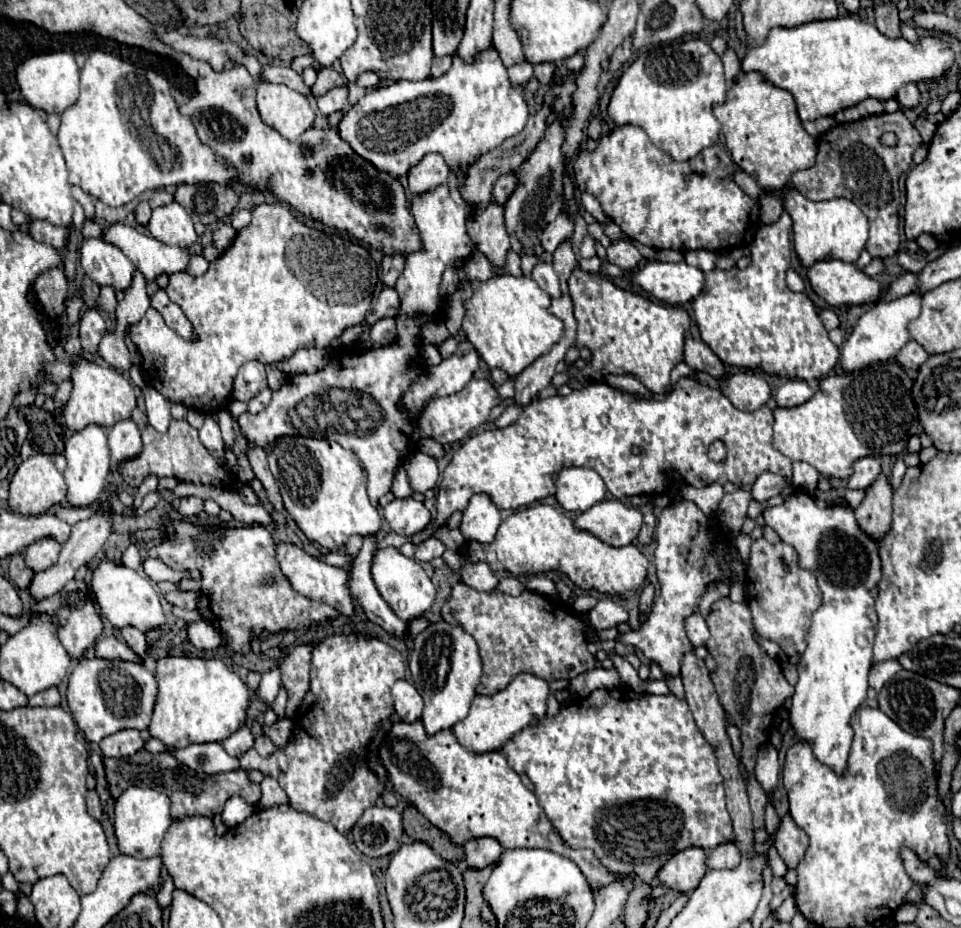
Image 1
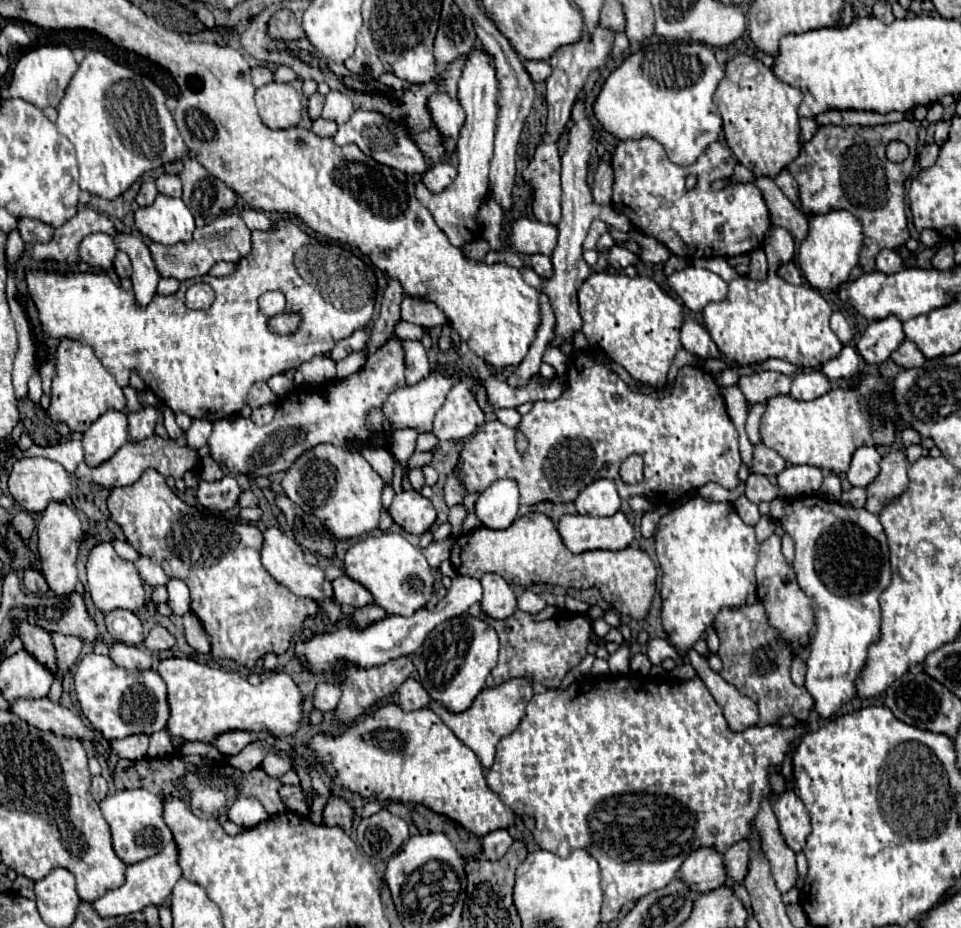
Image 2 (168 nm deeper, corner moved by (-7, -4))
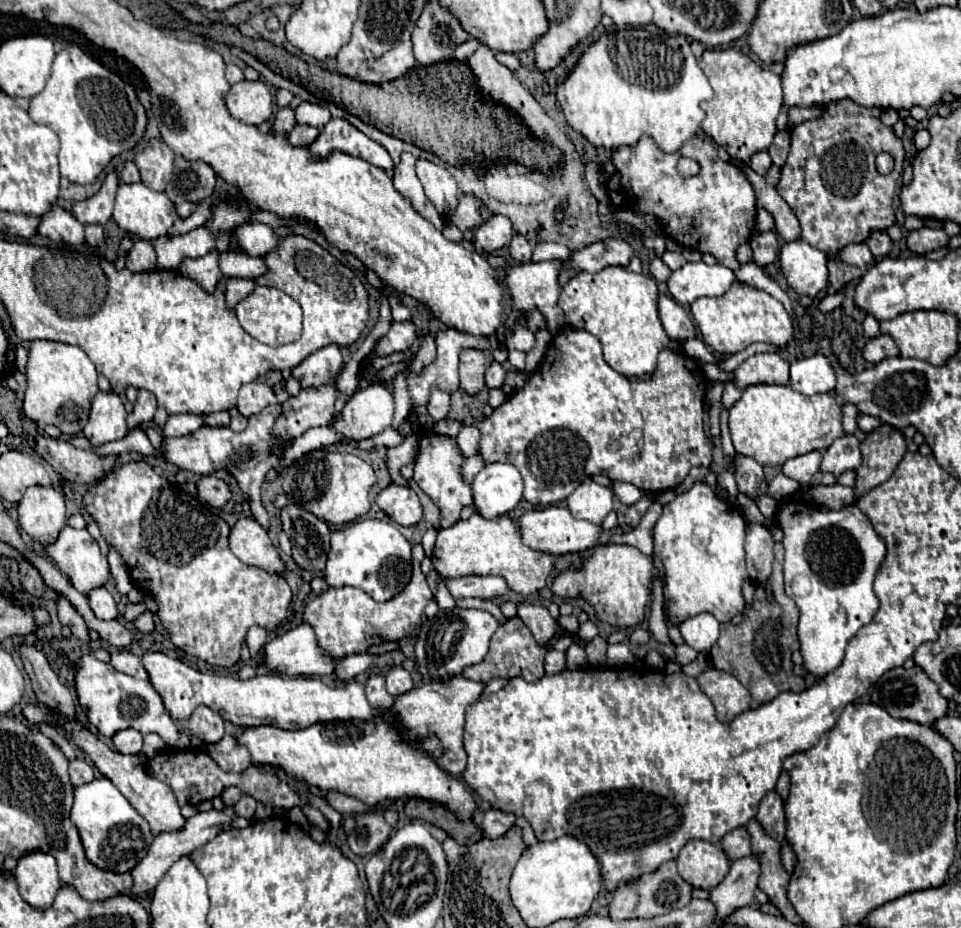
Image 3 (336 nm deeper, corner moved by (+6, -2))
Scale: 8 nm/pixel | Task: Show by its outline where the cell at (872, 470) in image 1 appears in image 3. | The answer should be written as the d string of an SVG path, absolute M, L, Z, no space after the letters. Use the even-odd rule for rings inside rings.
M842 436L834 440L830 448L824 450L824 460L820 470L840 476L846 470L856 470L860 462L862 462L862 454L860 454L860 442L856 440L856 436Z

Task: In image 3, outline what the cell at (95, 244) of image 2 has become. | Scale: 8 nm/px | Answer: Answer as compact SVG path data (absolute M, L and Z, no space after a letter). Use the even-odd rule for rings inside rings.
M54 204L44 216L38 218L38 232L56 244L78 246L84 242L84 226L70 210L64 210L58 204Z

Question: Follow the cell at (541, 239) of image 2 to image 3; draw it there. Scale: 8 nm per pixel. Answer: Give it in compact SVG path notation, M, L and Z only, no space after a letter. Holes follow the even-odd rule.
M490 216L484 224L474 230L472 246L478 254L490 254L506 244L510 244L514 228L506 216Z

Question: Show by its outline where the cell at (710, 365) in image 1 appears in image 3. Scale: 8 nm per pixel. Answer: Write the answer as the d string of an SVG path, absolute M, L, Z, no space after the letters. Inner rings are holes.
M660 294L658 298L658 314L662 320L662 326L666 330L666 334L672 340L688 340L694 338L694 322L690 318L690 314L684 310L682 304L678 304L672 296Z

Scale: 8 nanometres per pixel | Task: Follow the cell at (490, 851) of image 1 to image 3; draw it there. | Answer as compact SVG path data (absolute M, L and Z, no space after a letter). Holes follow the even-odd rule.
M488 810L484 814L484 820L482 820L484 836L488 836L488 838L500 838L502 834L506 834L506 830L510 826L514 826L514 820L516 820L516 816L510 814L510 812Z

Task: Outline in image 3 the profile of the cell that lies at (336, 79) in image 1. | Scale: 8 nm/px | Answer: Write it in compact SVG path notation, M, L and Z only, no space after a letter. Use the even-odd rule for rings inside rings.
M278 108L276 114L274 114L274 122L272 122L272 126L270 126L270 132L288 134L294 126L296 126L294 110L292 110L292 108Z

